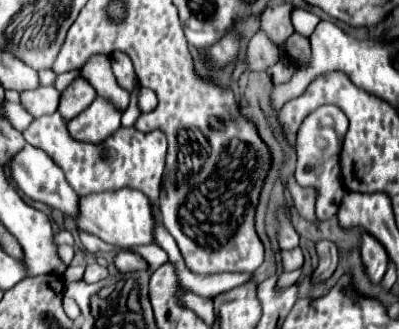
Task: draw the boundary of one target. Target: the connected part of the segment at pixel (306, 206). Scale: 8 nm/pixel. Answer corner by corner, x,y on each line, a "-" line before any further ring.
295,179
289,181
289,191
293,197
293,207
305,221
317,221
315,217
315,189
305,189

